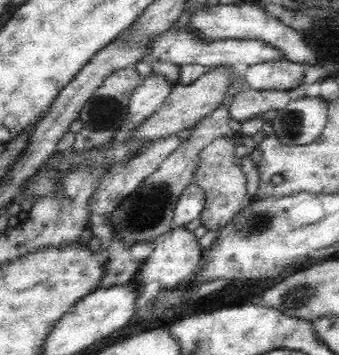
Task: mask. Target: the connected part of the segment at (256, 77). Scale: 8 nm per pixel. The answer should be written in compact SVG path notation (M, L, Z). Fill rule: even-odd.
M286 58L270 59L248 66L243 80L254 88L296 89L308 80L308 66Z

